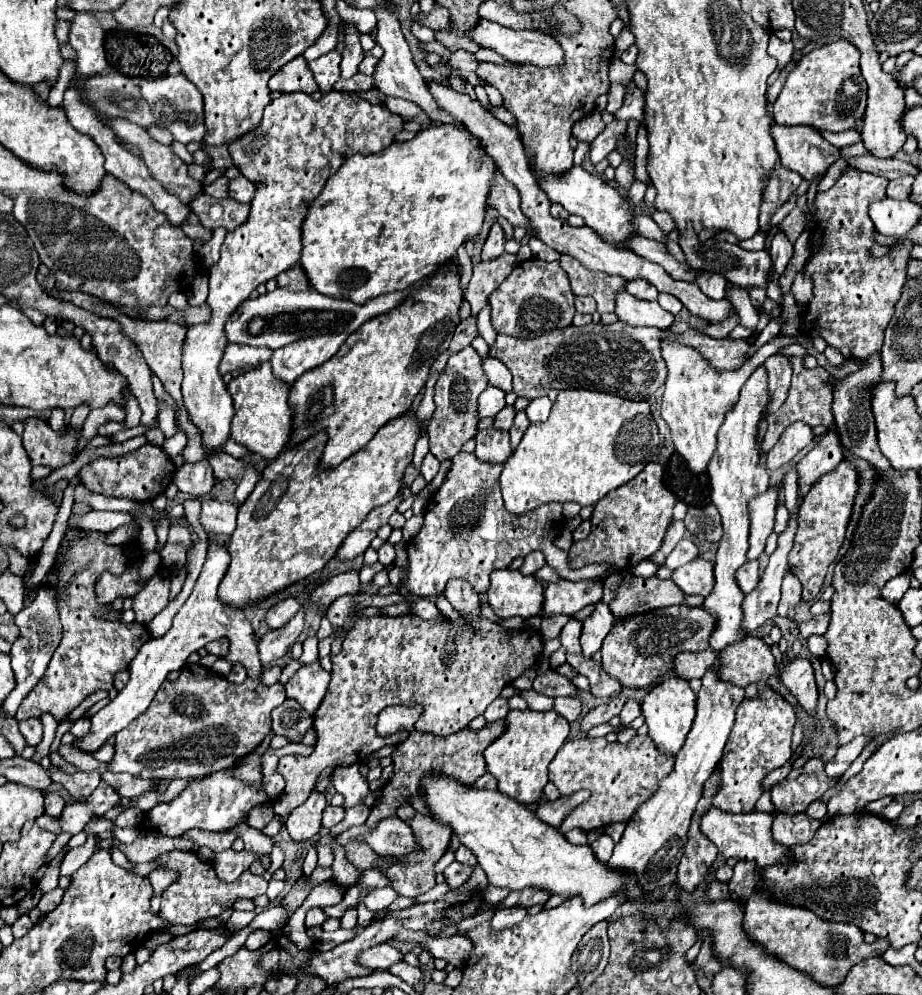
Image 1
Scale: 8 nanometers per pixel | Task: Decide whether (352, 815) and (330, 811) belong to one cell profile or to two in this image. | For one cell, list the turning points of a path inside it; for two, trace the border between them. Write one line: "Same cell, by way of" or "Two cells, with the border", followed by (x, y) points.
Two cells, with the border (331, 829), (333, 828), (333, 826), (335, 826), (335, 824), (339, 824), (339, 822), (343, 820), (343, 818), (345, 817), (346, 808)

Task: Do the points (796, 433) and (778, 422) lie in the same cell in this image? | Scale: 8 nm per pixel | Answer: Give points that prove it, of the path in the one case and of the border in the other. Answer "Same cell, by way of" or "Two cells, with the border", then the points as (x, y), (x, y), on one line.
Two cells, with the border (765, 454), (771, 450), (781, 437), (781, 434), (791, 424), (801, 421), (808, 424), (812, 429)

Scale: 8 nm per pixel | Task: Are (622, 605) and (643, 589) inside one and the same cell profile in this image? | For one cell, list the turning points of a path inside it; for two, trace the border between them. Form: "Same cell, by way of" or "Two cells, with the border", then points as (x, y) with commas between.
Same cell, by way of (634, 597)

